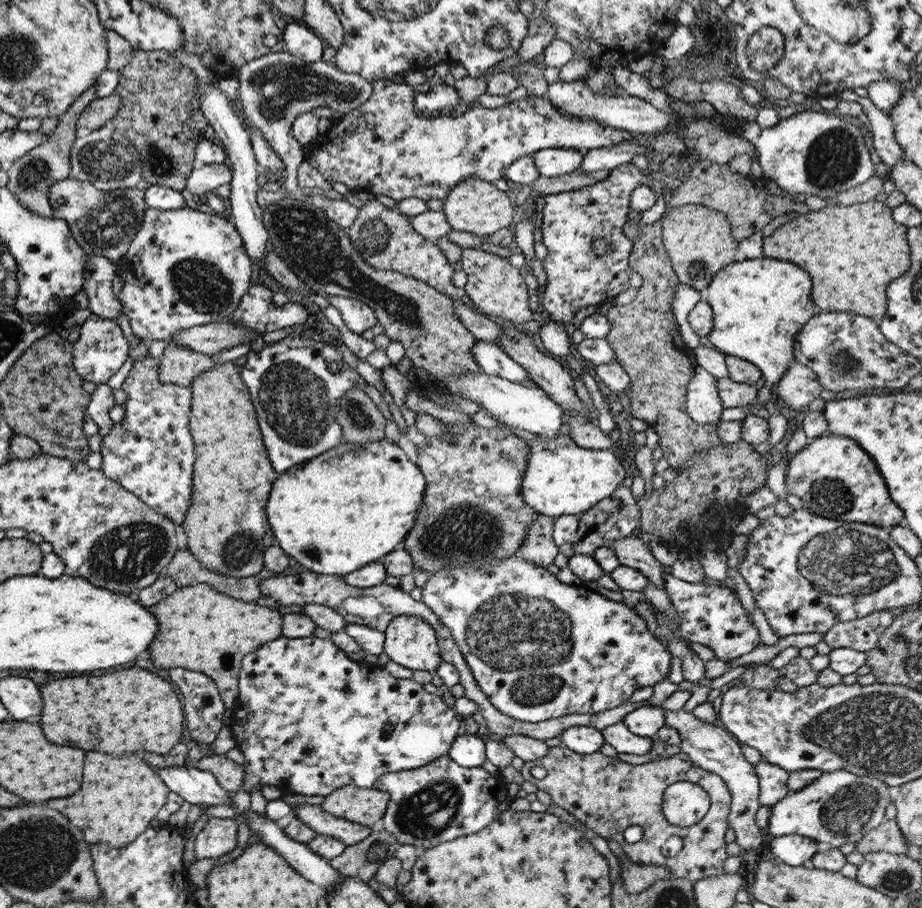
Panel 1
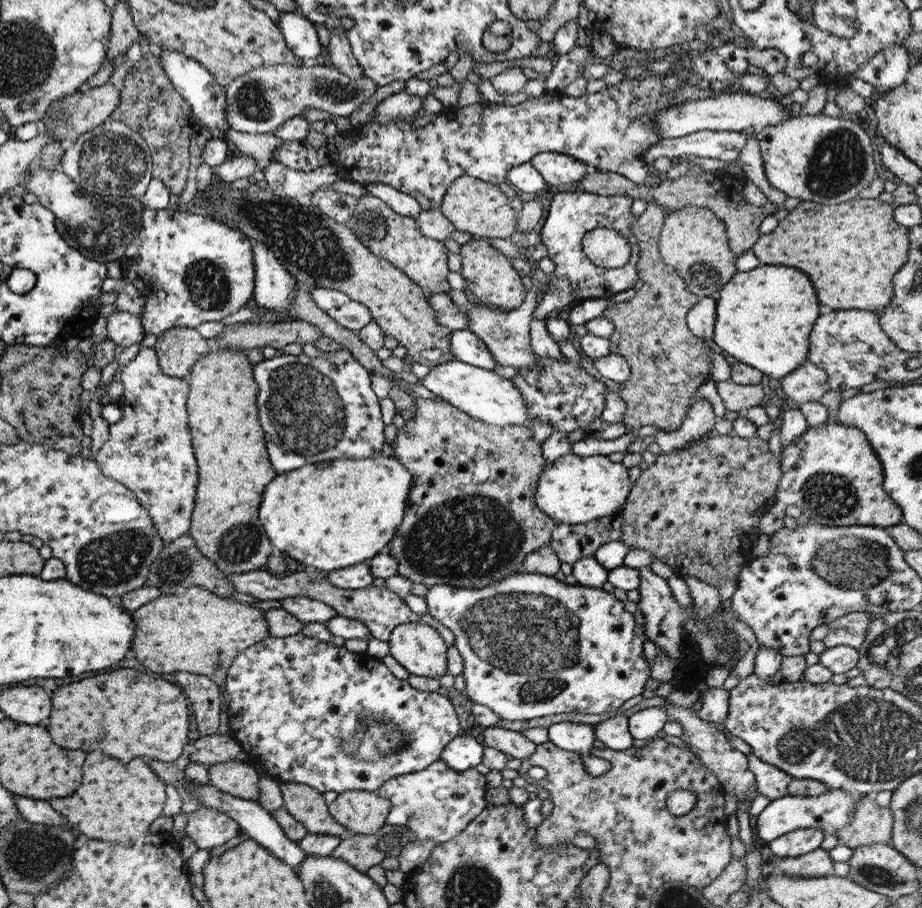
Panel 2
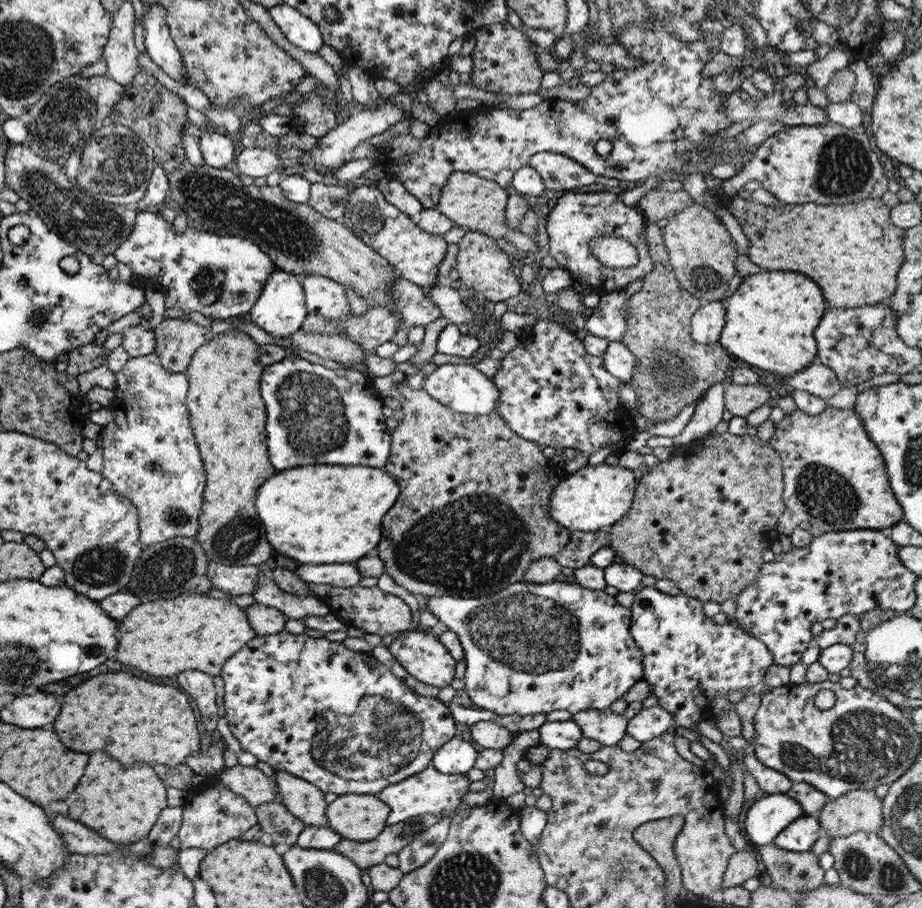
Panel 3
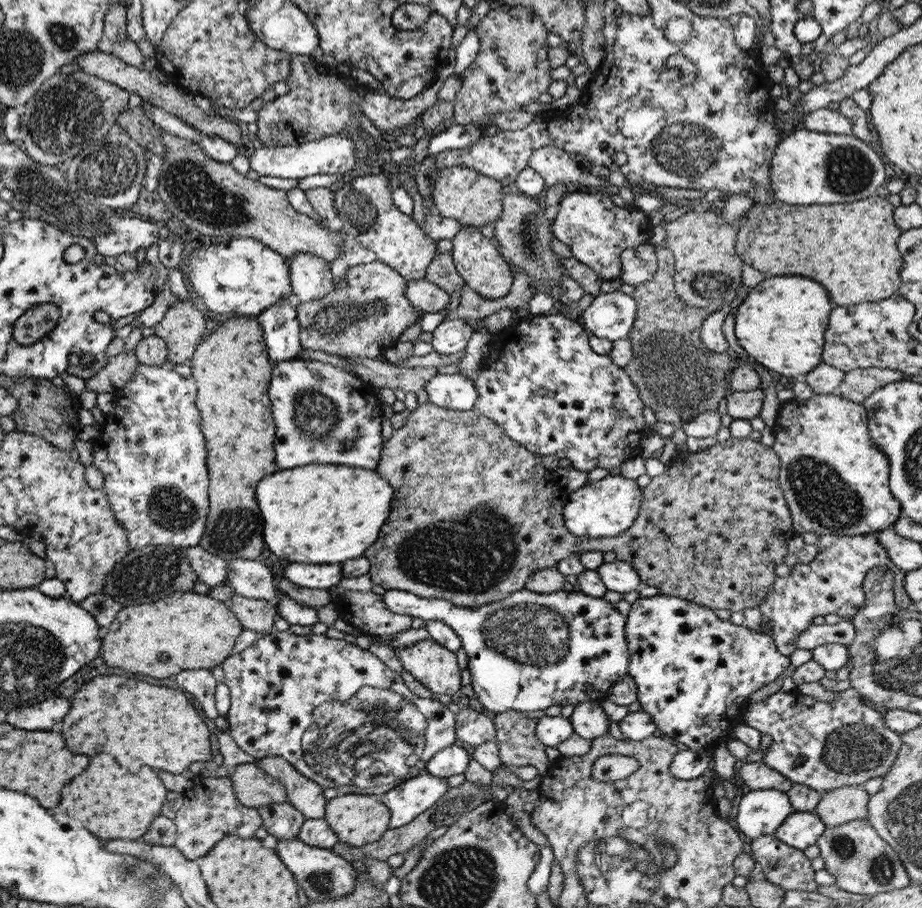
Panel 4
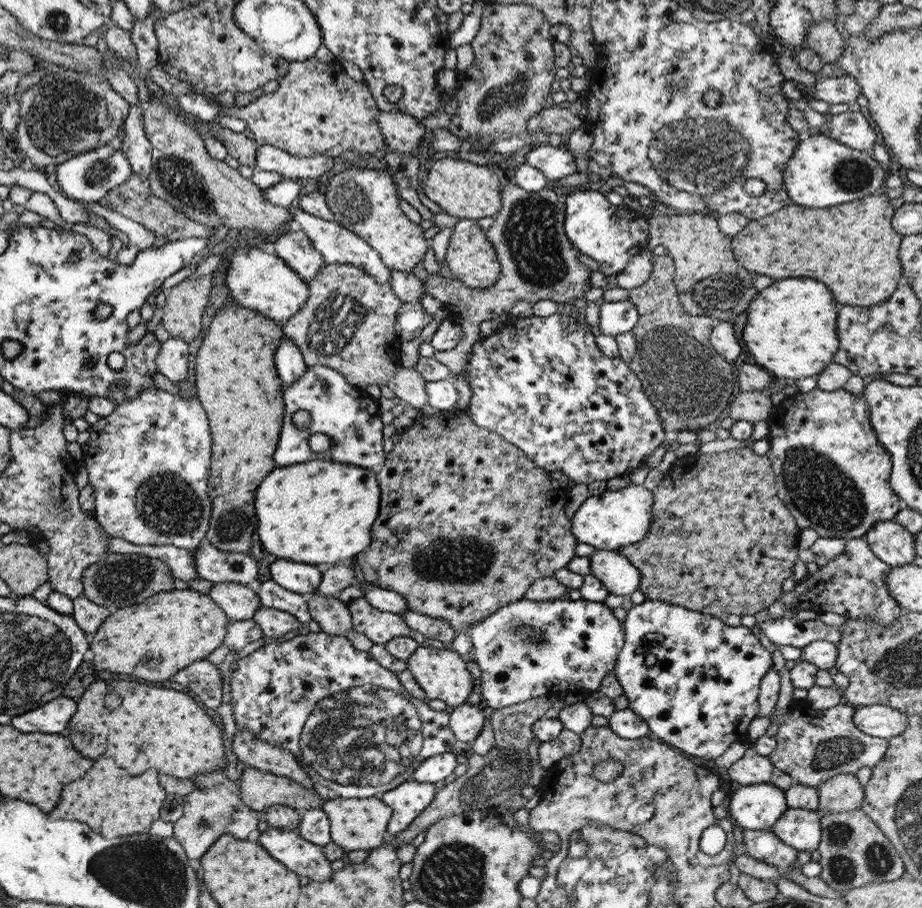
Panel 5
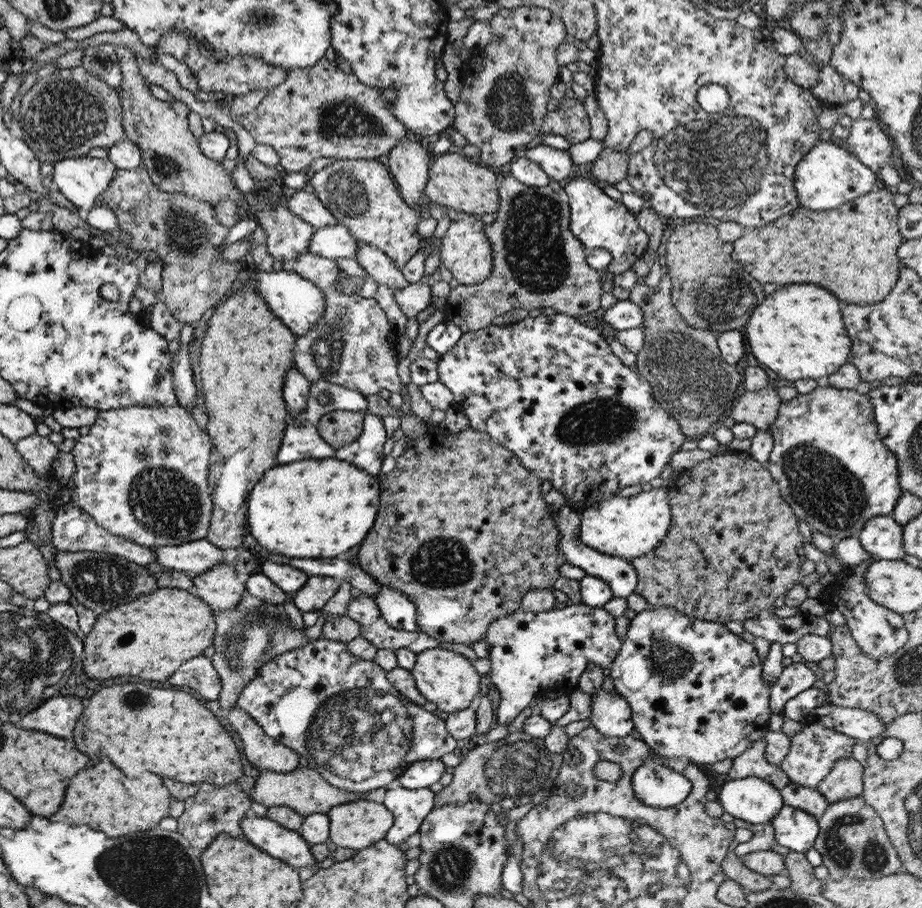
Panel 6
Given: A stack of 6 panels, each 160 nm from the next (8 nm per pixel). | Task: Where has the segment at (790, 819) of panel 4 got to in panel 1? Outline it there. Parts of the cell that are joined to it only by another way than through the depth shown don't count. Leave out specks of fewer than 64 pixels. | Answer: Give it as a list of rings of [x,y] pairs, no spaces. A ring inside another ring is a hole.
[[[801,835],[776,836],[769,842],[769,852],[774,859],[788,866],[806,866],[820,846]]]

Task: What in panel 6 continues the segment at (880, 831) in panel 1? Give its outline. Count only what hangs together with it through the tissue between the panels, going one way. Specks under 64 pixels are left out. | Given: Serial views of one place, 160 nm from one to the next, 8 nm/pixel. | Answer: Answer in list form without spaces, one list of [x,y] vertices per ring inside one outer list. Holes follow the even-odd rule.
[[[850,756],[836,760],[815,789],[824,796],[828,804],[855,797],[862,792],[862,766]]]

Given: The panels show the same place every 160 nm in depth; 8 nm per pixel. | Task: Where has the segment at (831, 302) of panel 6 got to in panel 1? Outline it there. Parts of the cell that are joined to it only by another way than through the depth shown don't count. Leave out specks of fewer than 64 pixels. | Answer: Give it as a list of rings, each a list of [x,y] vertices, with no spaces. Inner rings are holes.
[[[765,256],[727,264],[712,276],[702,291],[712,312],[712,327],[706,336],[709,342],[725,355],[754,364],[762,374],[756,401],[748,406],[761,408],[769,400],[771,388],[794,360],[793,336],[811,316],[815,316],[809,292],[811,282],[807,272],[795,264],[769,260]]]

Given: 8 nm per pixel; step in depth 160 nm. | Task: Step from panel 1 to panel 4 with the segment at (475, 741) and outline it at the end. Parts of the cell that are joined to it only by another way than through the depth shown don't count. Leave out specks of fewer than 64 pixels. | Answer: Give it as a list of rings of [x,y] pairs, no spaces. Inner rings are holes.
[[[451,745],[436,752],[424,766],[424,772],[431,776],[447,778],[453,774],[461,774],[468,765],[467,747]]]

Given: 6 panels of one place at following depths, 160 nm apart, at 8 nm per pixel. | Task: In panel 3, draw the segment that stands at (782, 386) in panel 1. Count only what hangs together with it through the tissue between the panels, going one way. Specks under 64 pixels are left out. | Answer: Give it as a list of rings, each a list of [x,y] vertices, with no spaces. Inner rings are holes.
[[[816,361],[785,380],[790,391],[801,390],[823,401],[840,390],[835,373]]]

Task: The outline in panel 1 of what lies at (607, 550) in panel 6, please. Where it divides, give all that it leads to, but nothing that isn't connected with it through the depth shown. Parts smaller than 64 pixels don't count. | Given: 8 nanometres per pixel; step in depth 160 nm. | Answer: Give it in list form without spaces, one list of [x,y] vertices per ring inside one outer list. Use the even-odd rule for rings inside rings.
[[[542,436],[541,441],[527,445],[527,466],[521,479],[524,503],[539,515],[555,518],[579,515],[600,500],[611,496],[625,478],[616,450],[586,450],[577,447],[571,438]]]

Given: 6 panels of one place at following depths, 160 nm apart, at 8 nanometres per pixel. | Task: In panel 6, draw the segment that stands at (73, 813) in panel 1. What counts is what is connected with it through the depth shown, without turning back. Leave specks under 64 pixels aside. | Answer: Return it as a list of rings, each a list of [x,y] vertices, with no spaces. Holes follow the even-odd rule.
[[[103,758],[95,766],[77,772],[69,780],[61,806],[46,819],[87,824],[103,832],[107,838],[115,838],[158,826],[158,822],[168,816],[169,803],[169,794],[163,788],[159,776],[143,772],[141,778],[129,780],[107,758]]]

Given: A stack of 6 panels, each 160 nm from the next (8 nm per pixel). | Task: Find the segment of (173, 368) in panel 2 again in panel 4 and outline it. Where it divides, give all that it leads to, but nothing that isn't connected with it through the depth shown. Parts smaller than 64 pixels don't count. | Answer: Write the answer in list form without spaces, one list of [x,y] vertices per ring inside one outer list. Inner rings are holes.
[[[179,300],[174,305],[168,307],[163,313],[161,320],[152,327],[154,328],[154,335],[163,339],[163,342],[167,345],[166,360],[172,363],[188,363],[196,344],[208,333],[205,321],[193,303]]]

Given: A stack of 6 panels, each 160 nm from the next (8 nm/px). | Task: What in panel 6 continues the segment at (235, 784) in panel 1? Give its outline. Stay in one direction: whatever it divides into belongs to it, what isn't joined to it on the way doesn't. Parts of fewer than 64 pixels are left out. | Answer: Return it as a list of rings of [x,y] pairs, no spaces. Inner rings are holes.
[[[295,767],[289,772],[275,772],[268,770],[259,770],[257,781],[247,795],[251,802],[258,802],[265,807],[286,806],[294,810],[302,817],[313,814],[326,814],[333,806],[345,804],[365,798],[365,793],[352,793],[348,790],[334,787],[329,784],[317,771],[309,767]]]

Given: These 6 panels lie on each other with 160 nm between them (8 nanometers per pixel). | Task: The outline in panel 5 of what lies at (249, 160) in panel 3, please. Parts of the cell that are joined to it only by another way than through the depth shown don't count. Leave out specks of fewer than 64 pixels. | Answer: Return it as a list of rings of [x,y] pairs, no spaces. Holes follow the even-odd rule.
[[[271,145],[256,148],[256,171],[265,171],[271,174],[276,172],[283,180],[303,180],[315,178],[333,166],[333,156],[326,156],[320,152],[313,156],[291,156],[289,153]]]

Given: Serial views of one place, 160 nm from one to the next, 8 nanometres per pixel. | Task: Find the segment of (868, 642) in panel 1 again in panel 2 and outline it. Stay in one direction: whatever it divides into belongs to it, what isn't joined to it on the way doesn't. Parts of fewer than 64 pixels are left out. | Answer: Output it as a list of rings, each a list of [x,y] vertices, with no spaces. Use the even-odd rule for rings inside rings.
[[[850,612],[832,620],[827,625],[827,634],[822,638],[825,648],[845,645],[858,649],[872,616],[873,614],[868,612]]]

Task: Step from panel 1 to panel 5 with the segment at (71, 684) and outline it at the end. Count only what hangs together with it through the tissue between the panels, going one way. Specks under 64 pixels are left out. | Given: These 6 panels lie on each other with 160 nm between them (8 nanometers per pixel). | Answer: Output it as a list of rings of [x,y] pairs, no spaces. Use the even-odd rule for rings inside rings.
[[[125,680],[93,682],[81,694],[67,730],[67,738],[79,754],[93,760],[99,756],[113,758],[131,776],[153,768],[173,778],[193,779],[206,772],[221,772],[226,764],[215,722],[187,694],[171,688],[153,688]],[[107,700],[115,700],[117,706],[105,706]]]

